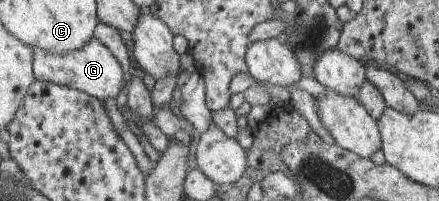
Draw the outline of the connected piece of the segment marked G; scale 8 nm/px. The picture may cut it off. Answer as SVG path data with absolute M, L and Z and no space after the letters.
M97 36L83 49L78 49L75 52L58 54L41 48L34 48L34 53L34 72L39 81L81 90L103 102L115 99L125 85L125 71L123 71L121 62Z

